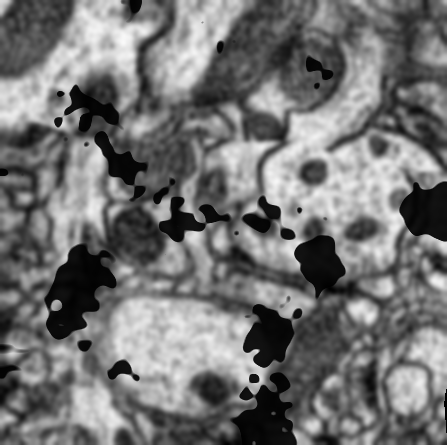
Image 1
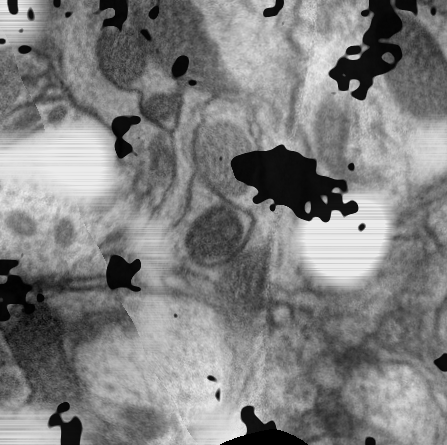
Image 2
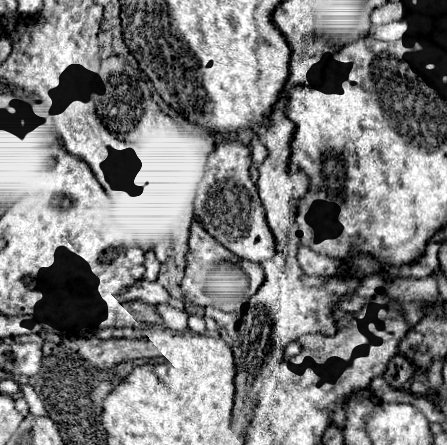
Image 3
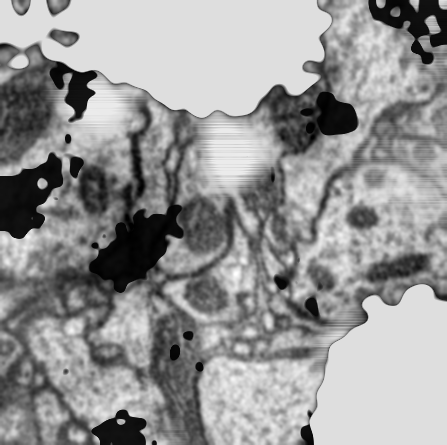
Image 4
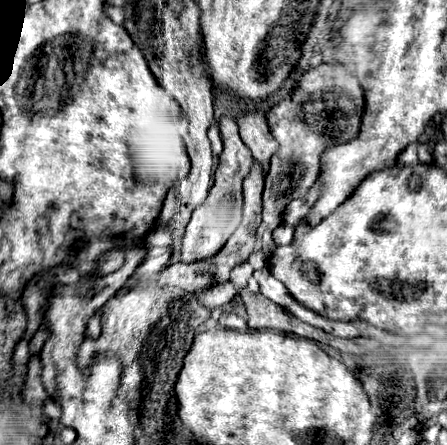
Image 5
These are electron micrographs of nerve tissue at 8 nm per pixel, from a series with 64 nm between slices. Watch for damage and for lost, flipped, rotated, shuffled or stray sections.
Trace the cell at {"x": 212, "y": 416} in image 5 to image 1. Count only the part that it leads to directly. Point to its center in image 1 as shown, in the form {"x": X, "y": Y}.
{"x": 180, "y": 356}

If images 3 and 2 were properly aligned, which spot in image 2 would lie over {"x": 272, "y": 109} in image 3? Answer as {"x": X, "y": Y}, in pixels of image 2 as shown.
{"x": 278, "y": 61}

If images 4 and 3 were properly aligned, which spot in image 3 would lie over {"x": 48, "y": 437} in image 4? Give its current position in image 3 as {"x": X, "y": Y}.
{"x": 365, "y": 438}

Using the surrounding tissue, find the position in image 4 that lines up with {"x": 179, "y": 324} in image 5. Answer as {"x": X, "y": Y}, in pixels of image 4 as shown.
{"x": 186, "y": 348}

